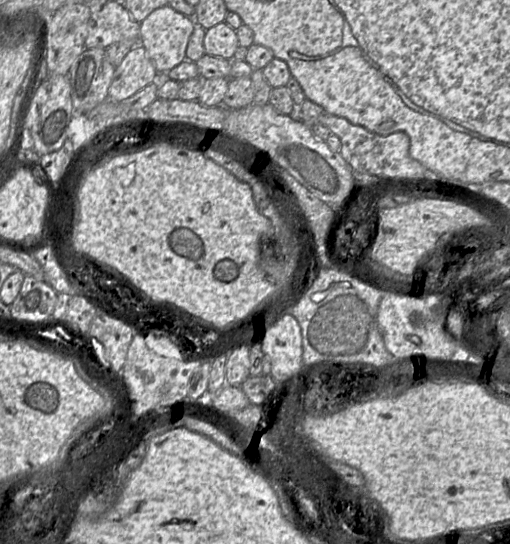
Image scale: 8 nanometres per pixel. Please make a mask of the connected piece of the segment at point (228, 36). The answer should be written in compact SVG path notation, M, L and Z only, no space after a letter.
M225 22L205 30L204 49L208 55L232 60L239 45L236 30Z

